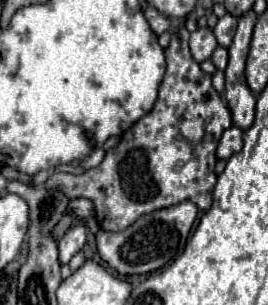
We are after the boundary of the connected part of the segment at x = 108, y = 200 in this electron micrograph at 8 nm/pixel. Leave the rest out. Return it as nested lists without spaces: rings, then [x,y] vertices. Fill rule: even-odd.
[[[180,27],[172,35],[166,49],[166,73],[158,99],[148,115],[124,131],[116,149],[108,149],[96,169],[88,169],[80,175],[54,173],[46,181],[46,189],[58,189],[70,199],[90,199],[98,225],[104,231],[122,231],[138,217],[182,201],[192,201],[202,211],[212,205],[216,149],[222,133],[232,127],[232,113],[212,87],[212,77],[204,73],[192,57],[188,37],[186,27]]]

